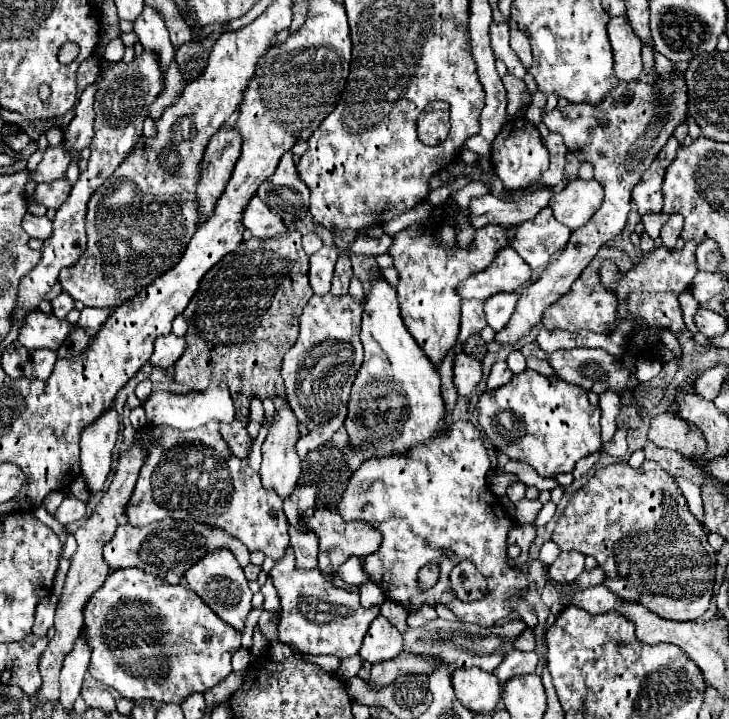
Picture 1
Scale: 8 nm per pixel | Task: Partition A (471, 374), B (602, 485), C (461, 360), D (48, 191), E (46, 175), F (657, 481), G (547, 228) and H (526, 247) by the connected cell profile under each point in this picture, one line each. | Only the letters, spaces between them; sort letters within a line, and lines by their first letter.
A C
B F
D
E
G H

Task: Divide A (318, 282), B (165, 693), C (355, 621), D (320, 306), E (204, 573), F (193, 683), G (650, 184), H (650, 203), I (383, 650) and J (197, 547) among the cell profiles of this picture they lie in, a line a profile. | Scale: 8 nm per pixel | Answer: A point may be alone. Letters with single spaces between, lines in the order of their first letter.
A
B F
C
D
E
G H
I
J

